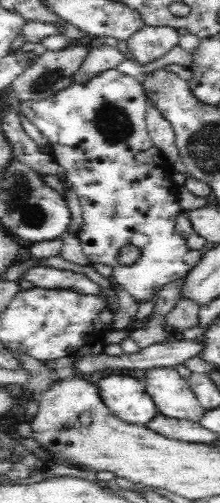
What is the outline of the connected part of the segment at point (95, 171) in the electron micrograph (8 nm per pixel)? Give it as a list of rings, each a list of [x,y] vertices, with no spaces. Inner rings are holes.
[[[114,67],[90,78],[75,80],[44,100],[17,104],[23,115],[50,142],[52,159],[64,169],[66,187],[80,199],[84,221],[76,235],[89,263],[112,267],[114,272],[111,276],[116,278],[137,304],[154,300],[163,286],[184,278],[186,272],[199,262],[202,252],[200,249],[190,249],[187,238],[176,231],[176,218],[181,212],[176,198],[178,186],[172,181],[169,163],[160,156],[148,134],[146,115],[150,106],[138,79]],[[128,244],[140,247],[143,256],[134,266],[121,266],[116,261],[116,254],[122,246]]]

